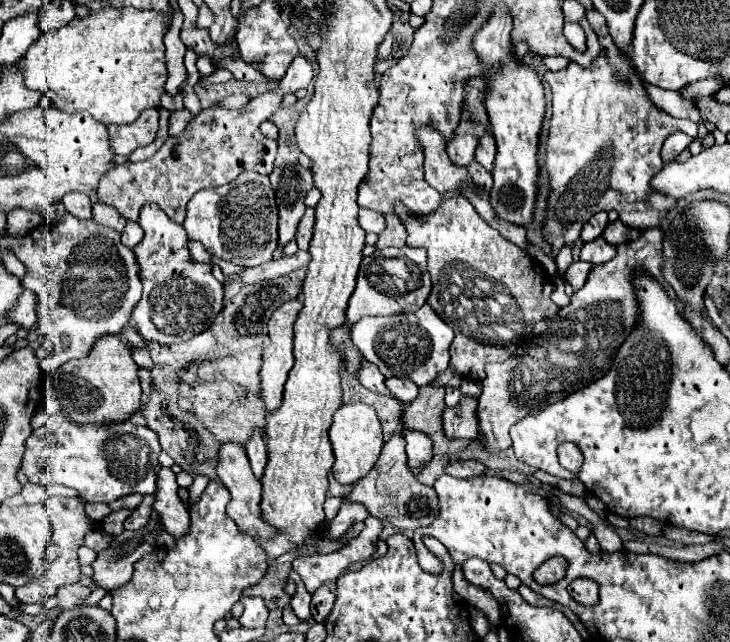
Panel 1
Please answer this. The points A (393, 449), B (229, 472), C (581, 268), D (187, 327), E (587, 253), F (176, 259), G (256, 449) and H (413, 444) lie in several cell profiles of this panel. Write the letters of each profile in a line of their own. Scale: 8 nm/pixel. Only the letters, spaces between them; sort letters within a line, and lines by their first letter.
A
B
C
D F
E
G
H

